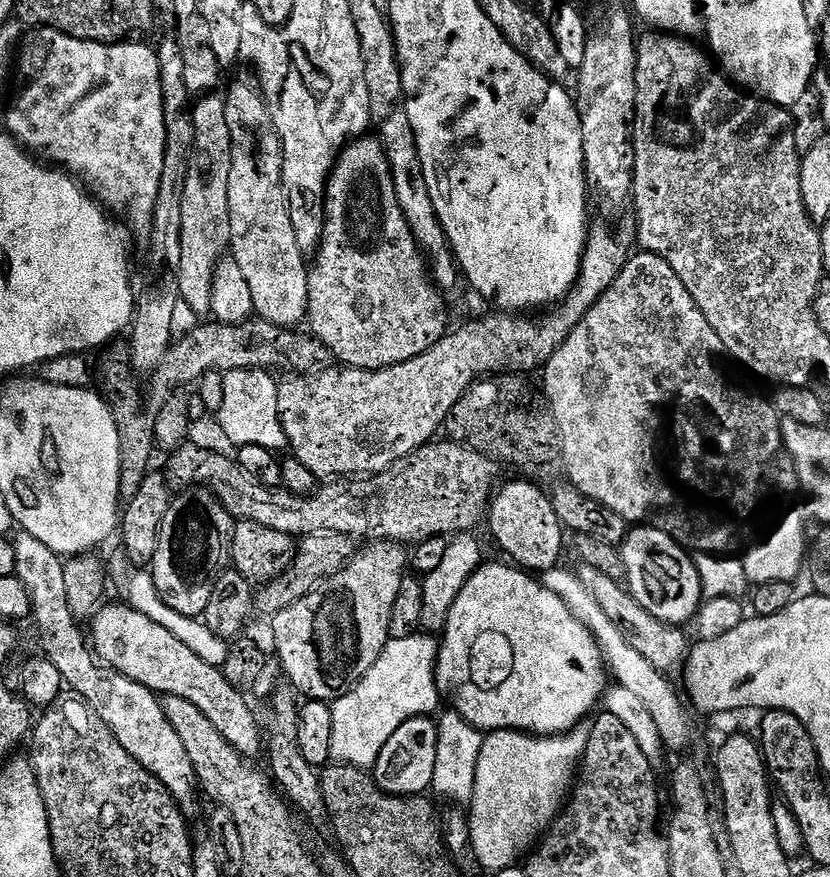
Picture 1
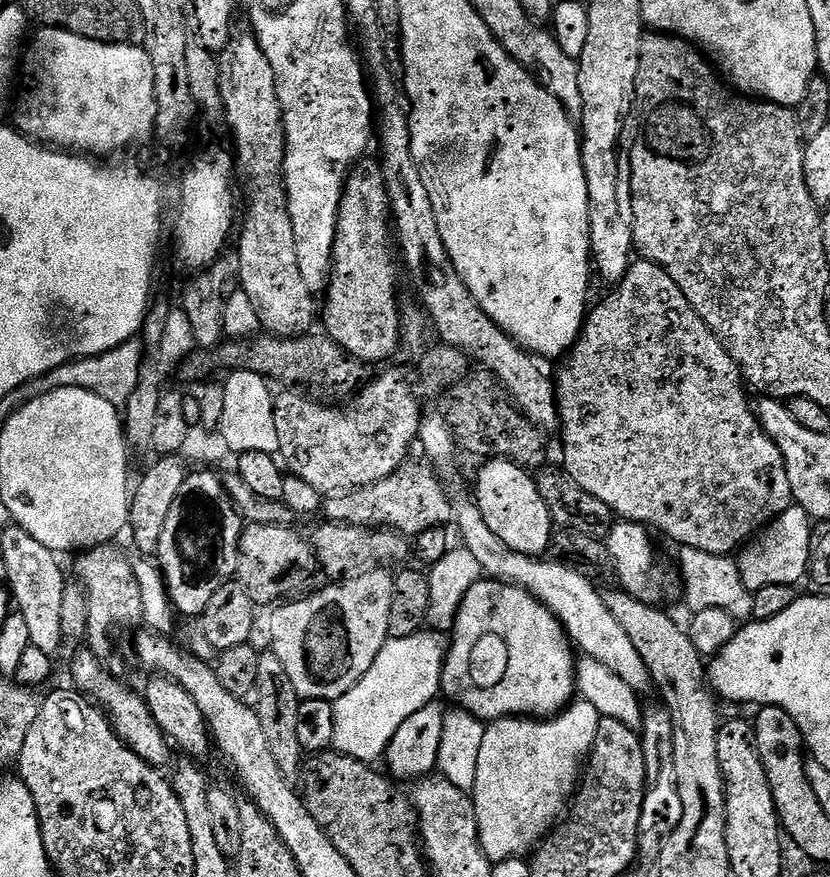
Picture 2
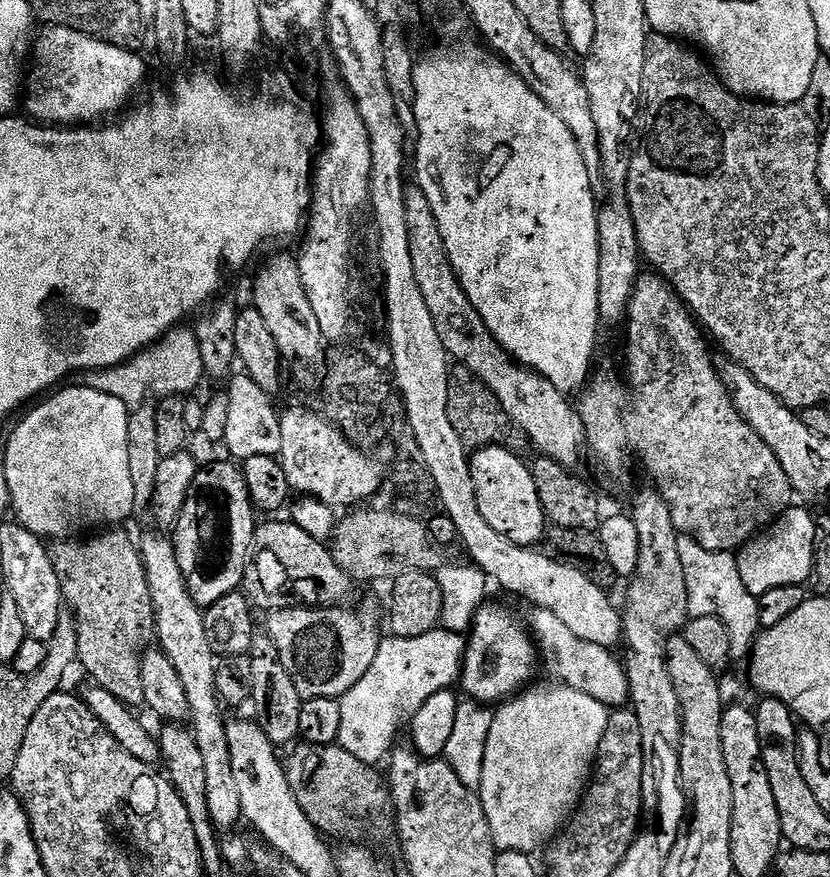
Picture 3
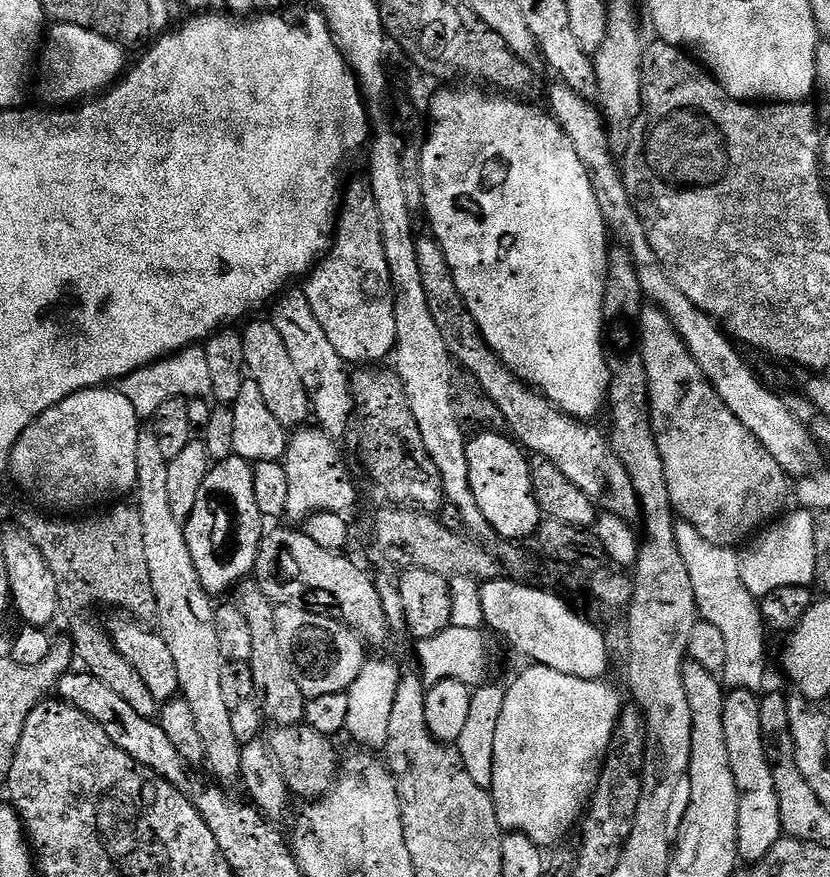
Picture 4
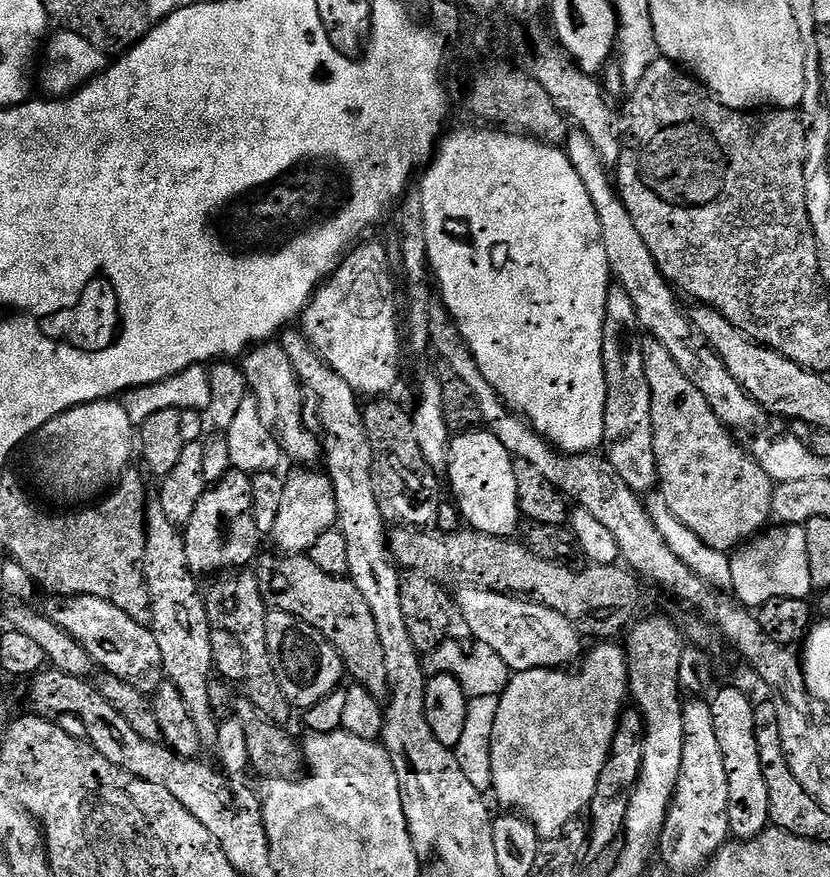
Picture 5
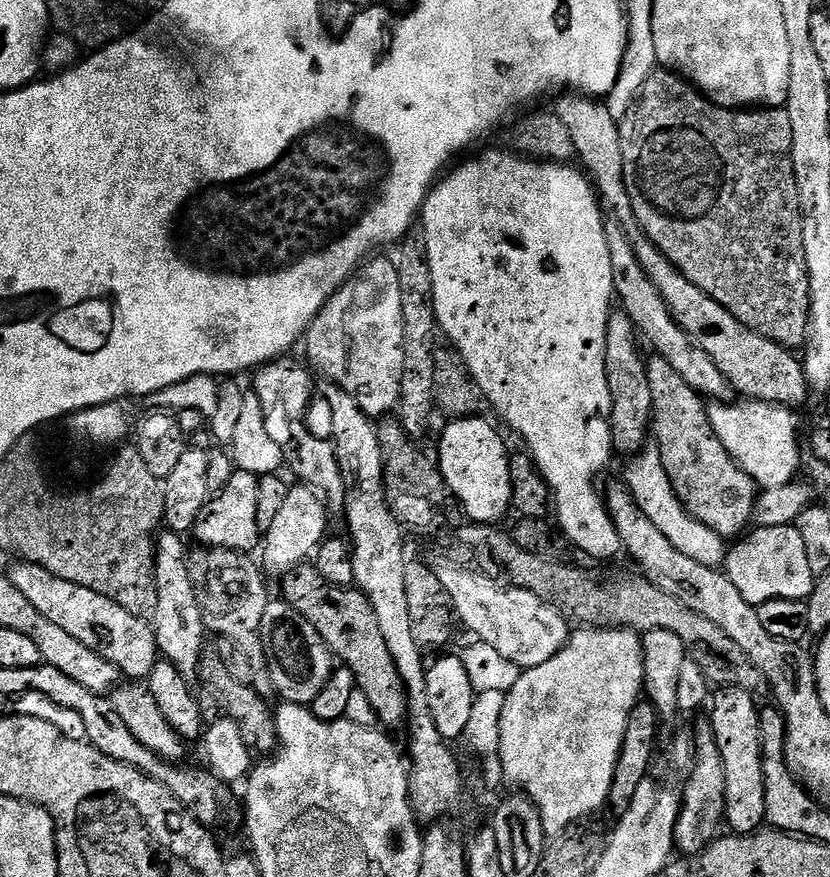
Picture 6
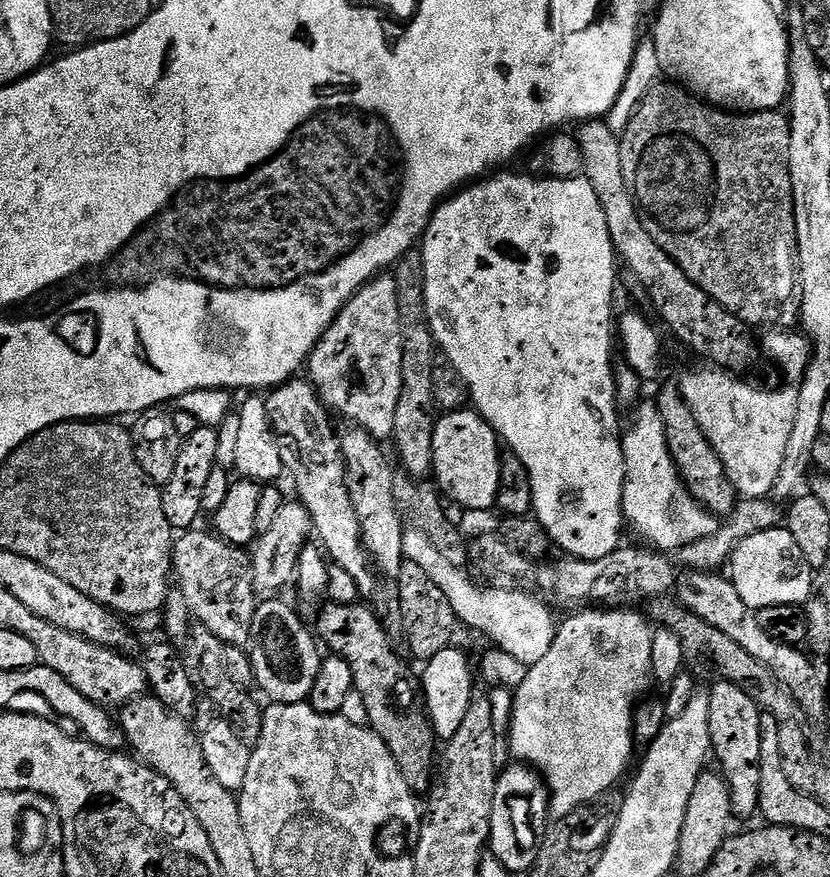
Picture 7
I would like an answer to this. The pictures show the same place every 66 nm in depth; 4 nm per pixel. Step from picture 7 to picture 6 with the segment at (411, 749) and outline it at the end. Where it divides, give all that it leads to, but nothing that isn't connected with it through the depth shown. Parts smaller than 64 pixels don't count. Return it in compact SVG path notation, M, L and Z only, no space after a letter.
M297 566L285 575L288 577L284 580L283 603L305 616L318 630L333 657L351 670L357 688L370 698L377 721L381 725L384 723L385 729L396 728L400 723L403 725L408 718L408 696L404 693L398 668L394 666L394 658L390 658L390 650L386 650L374 606L370 606L363 592L355 587L332 584L324 579L319 568L304 567Z

